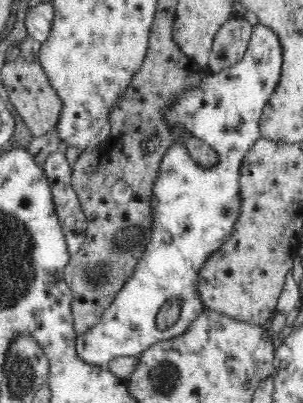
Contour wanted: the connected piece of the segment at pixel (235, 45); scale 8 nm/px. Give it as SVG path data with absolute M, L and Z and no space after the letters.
M237 18L227 21L215 36L209 55L208 71L217 73L239 63L247 51L251 35L252 26L246 19Z

